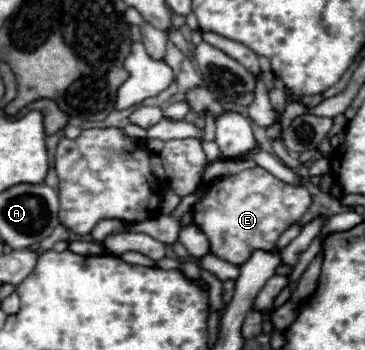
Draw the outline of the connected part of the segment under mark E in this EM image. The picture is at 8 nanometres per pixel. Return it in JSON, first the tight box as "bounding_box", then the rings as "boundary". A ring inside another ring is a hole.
{"bounding_box":[192,166,310,266],"boundary":[[[256,166],[212,182],[200,202],[192,206],[192,222],[206,232],[214,256],[240,266],[256,250],[270,252],[280,234],[302,218],[310,202],[310,192],[304,186],[288,186],[268,170]]]}

